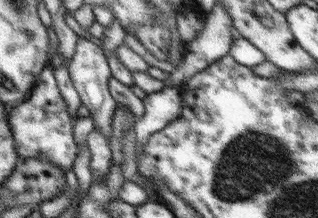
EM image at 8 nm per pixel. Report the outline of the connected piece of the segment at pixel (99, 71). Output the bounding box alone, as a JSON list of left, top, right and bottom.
[68,36,118,144]

